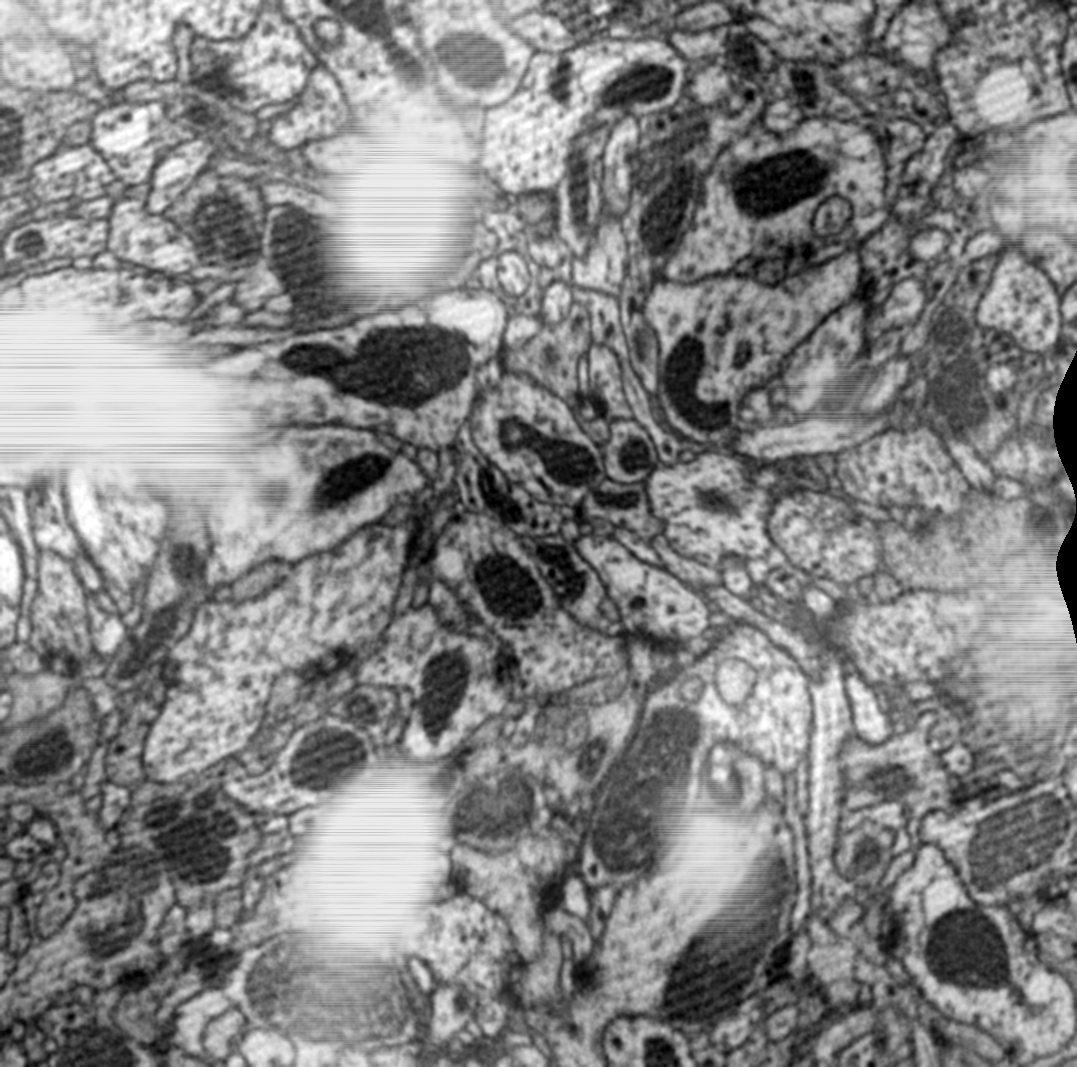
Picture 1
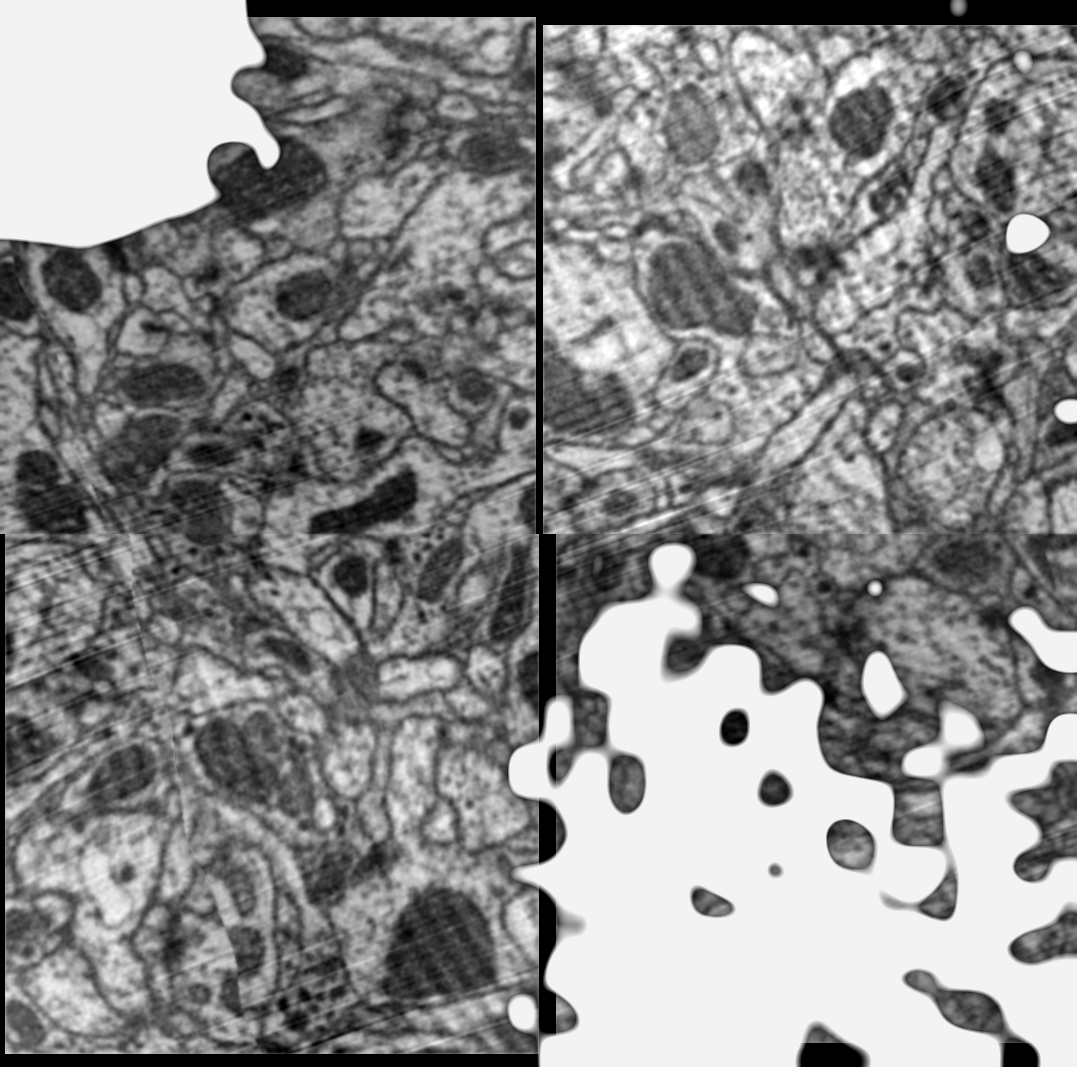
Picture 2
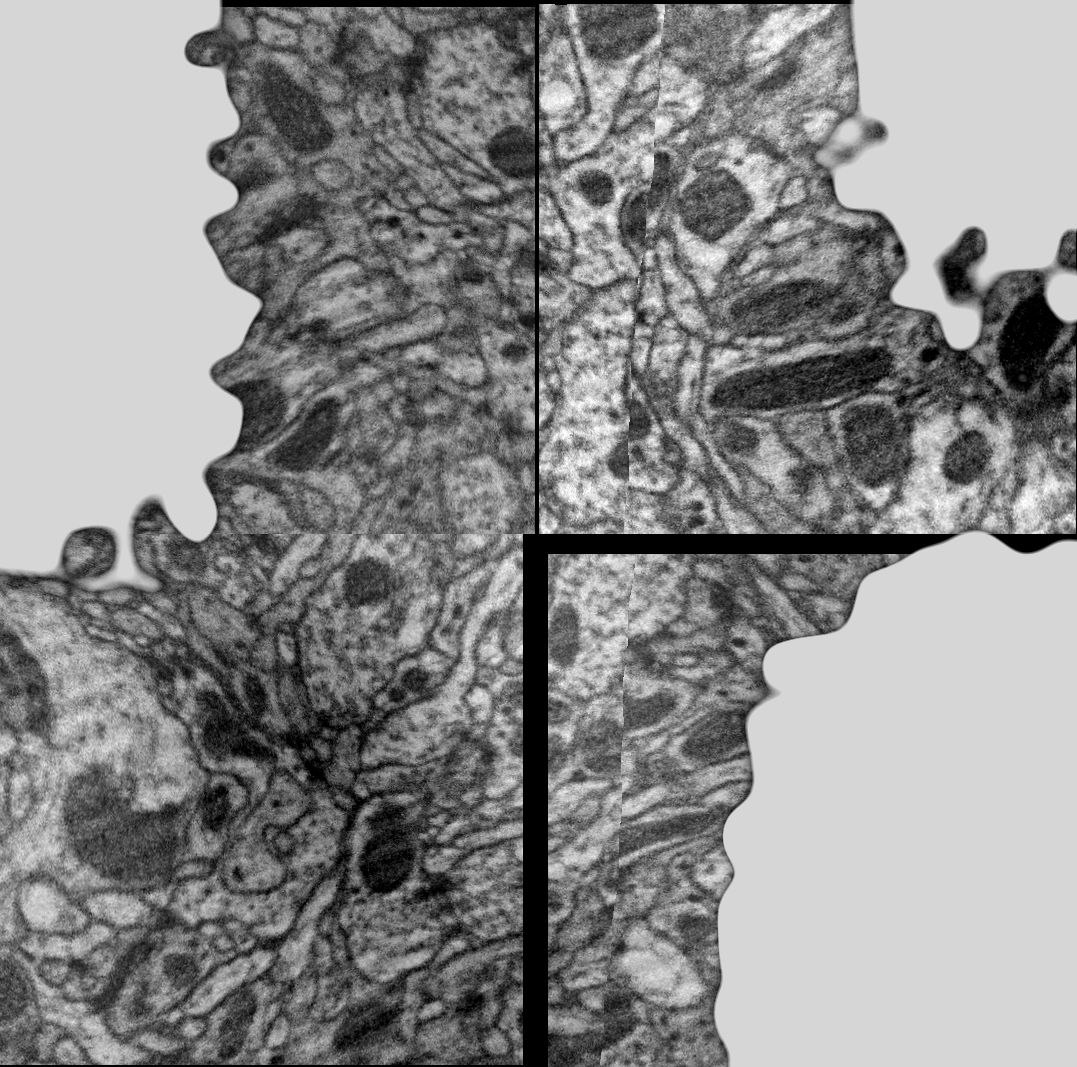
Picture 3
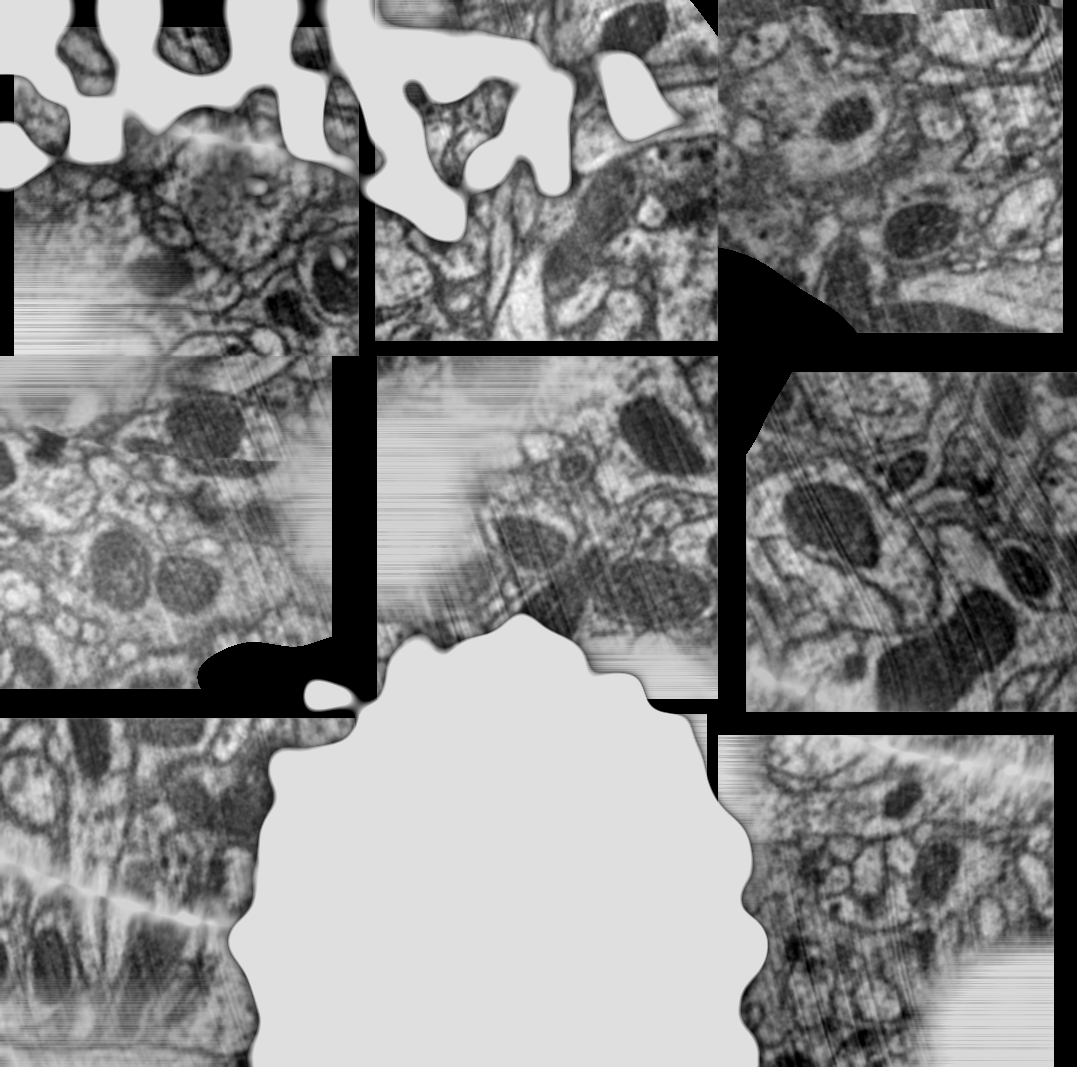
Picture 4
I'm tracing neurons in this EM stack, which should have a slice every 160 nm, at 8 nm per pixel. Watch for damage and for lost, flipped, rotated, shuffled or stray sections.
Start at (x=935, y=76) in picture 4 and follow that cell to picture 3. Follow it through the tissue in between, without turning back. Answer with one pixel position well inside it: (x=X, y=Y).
(x=310, y=449)

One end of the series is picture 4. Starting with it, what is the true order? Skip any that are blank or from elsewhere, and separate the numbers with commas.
4, 3, 2, 1

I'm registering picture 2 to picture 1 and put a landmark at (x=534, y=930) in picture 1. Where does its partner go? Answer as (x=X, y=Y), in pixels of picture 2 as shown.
(x=590, y=188)

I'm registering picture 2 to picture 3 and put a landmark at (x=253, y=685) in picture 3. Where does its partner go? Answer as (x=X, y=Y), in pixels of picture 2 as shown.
(x=729, y=246)

